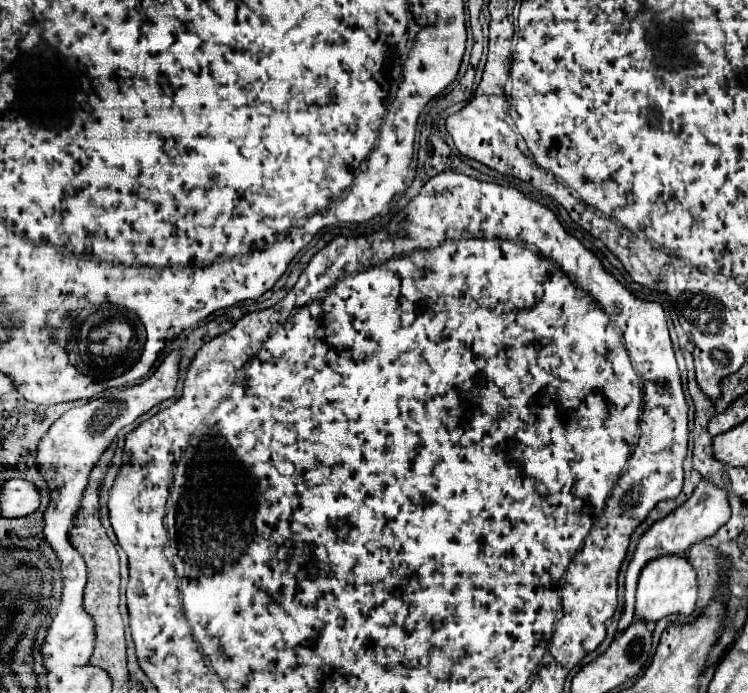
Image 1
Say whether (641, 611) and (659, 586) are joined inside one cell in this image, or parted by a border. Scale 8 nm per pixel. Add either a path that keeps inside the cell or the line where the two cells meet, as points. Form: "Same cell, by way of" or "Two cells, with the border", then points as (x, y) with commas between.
Same cell, by way of (645, 598)

